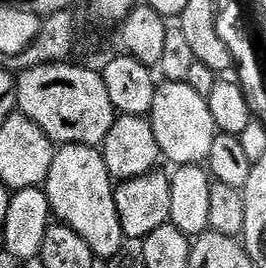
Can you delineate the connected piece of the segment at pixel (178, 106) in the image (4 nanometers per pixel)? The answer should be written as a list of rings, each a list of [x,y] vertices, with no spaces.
[[[163,81],[156,88],[153,95],[149,120],[153,127],[153,135],[157,135],[157,147],[164,158],[172,161],[172,166],[203,165],[213,147],[213,139],[217,132],[213,123],[213,113],[209,111],[209,103],[205,97],[197,95],[193,87],[189,87],[185,81]]]

